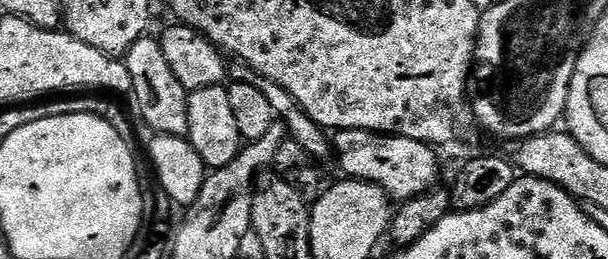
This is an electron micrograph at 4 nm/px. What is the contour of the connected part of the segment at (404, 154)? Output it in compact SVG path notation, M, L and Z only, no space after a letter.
M341 130L334 135L333 146L340 150L339 164L347 176L354 176L364 182L372 182L390 194L392 199L406 200L413 196L421 196L426 190L432 189L439 178L439 158L434 149L426 142L409 140L389 134L375 134L371 130Z

